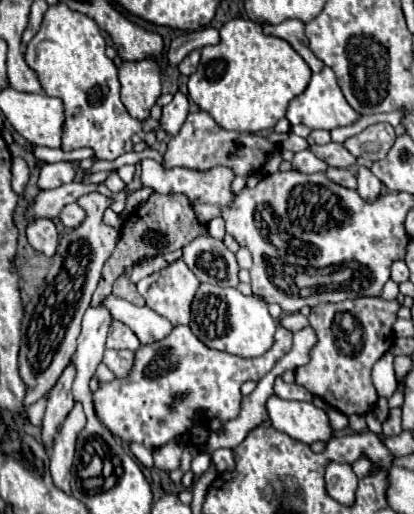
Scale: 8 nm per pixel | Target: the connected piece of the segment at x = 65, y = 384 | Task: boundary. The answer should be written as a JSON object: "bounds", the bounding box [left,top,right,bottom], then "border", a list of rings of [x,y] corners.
{"bounds":[42,363,74,445],"border":[[[70,363],[62,371],[54,389],[50,389],[50,393],[48,393],[48,407],[46,407],[46,415],[42,421],[42,441],[48,445],[52,443],[58,425],[64,421],[64,417],[68,415],[68,411],[74,405],[72,381],[74,381],[74,363]]]}

